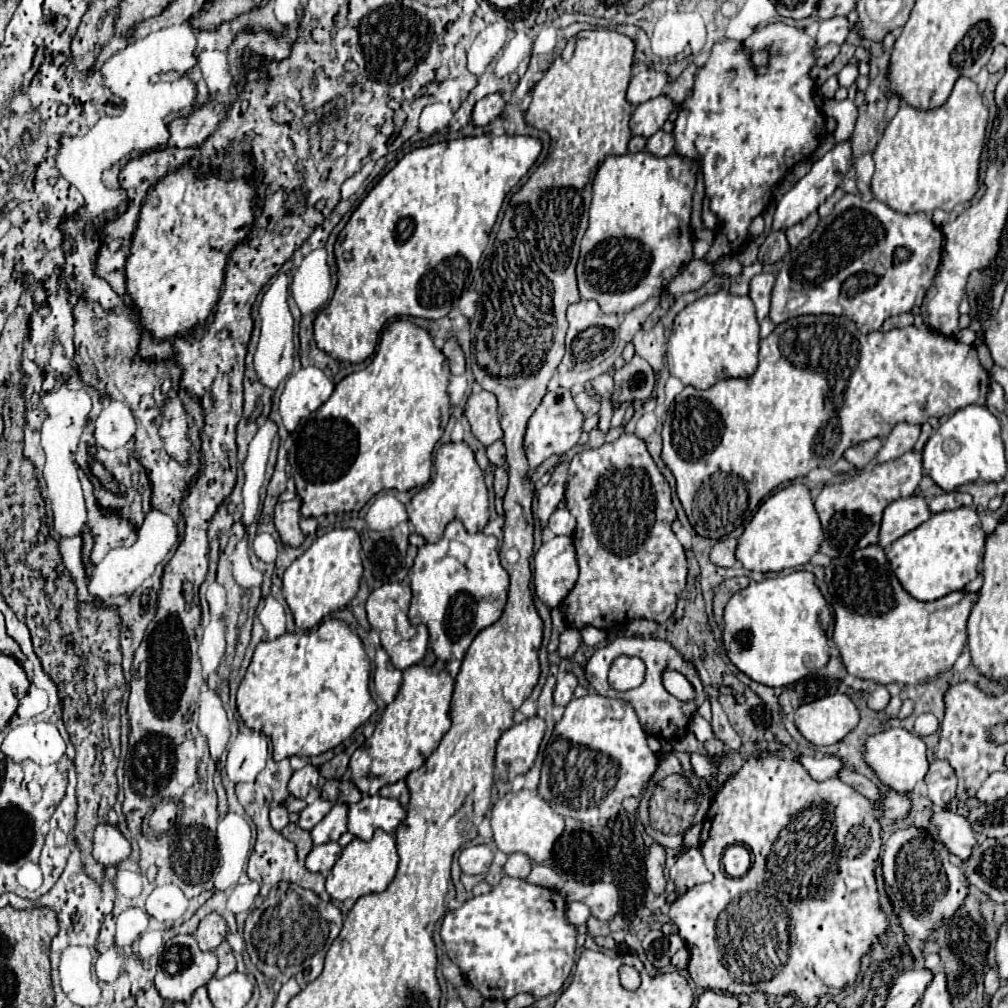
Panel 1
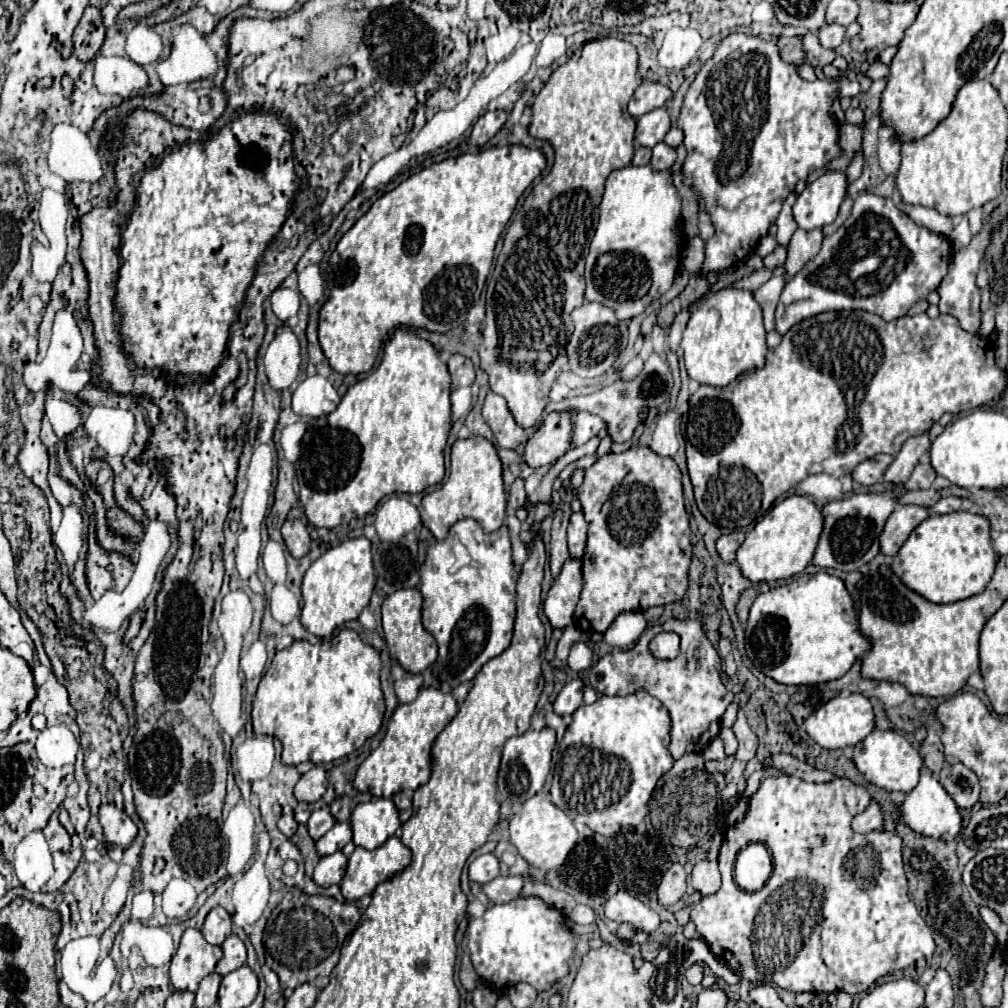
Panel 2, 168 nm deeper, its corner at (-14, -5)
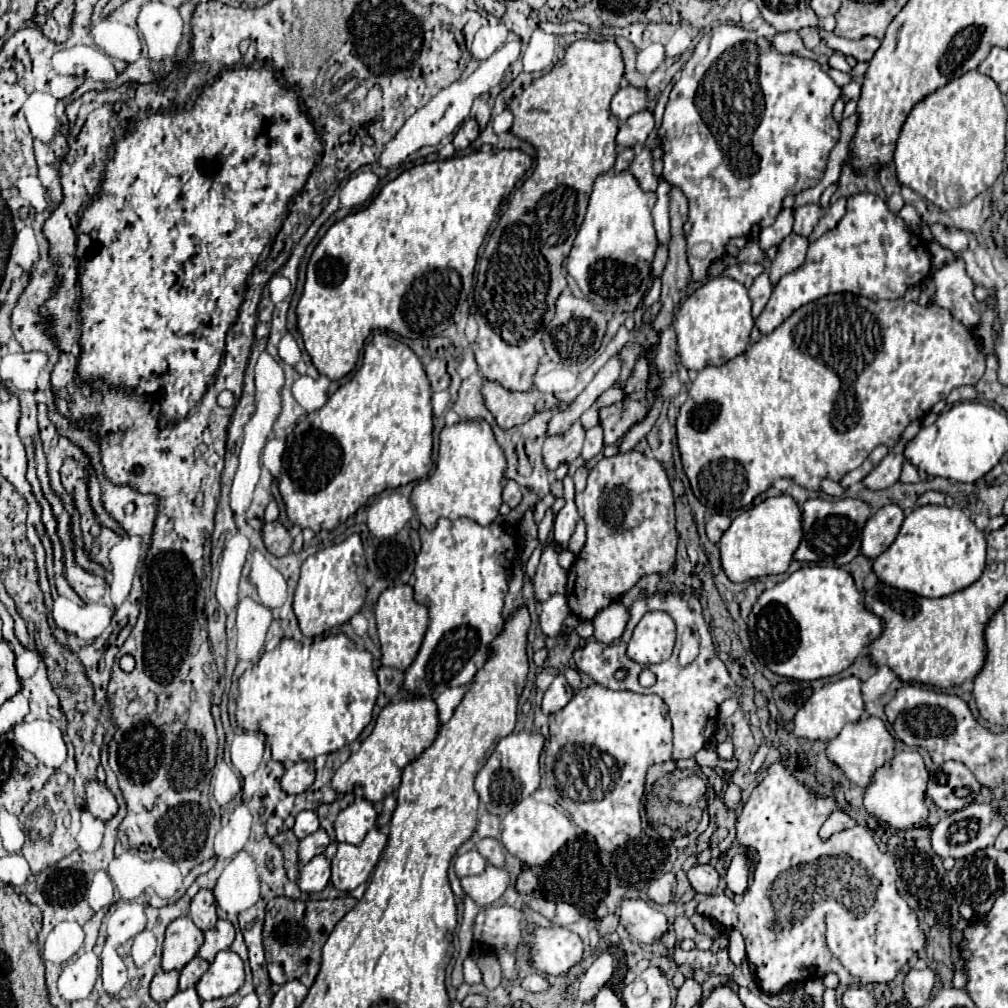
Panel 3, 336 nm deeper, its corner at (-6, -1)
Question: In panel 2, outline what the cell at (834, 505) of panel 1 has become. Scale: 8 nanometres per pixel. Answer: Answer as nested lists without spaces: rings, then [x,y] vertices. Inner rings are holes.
[[[922,460],[910,480],[906,484],[902,484],[900,488],[892,490],[892,492],[882,492],[882,494],[852,494],[844,500],[836,500],[836,502],[828,502],[822,508],[822,516],[824,516],[824,530],[820,534],[812,564],[822,566],[822,568],[836,568],[842,572],[854,572],[860,570],[860,566],[864,566],[866,562],[870,562],[878,552],[878,536],[884,528],[884,522],[888,520],[888,516],[892,514],[894,506],[896,506],[896,494],[904,492],[904,490],[918,490],[918,488],[930,488],[932,482],[936,478],[936,472],[932,470],[930,462]]]

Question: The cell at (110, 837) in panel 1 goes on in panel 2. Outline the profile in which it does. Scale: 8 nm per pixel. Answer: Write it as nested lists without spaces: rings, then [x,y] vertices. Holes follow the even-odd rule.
[[[102,804],[98,810],[100,824],[104,828],[104,838],[110,846],[120,846],[122,850],[132,844],[138,828],[136,824],[126,816],[126,812],[118,810],[114,804]]]

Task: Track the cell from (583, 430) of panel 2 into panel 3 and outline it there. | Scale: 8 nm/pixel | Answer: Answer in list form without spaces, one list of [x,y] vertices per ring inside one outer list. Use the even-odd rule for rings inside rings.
[[[580,420],[574,422],[568,430],[564,430],[564,434],[552,434],[544,442],[546,468],[554,472],[558,464],[572,462],[574,458],[578,458],[582,450],[582,442],[584,442],[584,426],[580,424]]]

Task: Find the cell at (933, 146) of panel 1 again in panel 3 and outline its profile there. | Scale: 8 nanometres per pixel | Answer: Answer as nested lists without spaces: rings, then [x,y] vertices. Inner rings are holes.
[[[978,70],[950,80],[944,88],[924,98],[908,116],[894,152],[896,178],[902,186],[912,188],[928,202],[934,202],[942,210],[952,210],[968,204],[972,198],[988,190],[1002,172],[1006,148],[1006,108],[996,82]]]

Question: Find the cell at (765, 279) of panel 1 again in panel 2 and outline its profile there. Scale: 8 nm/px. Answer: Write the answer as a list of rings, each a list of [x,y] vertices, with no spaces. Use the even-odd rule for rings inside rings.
[[[772,276],[766,284],[762,284],[754,292],[754,298],[756,298],[756,302],[760,304],[760,308],[764,312],[764,328],[768,332],[774,330],[774,310],[776,310],[776,304],[778,304],[778,298],[782,294],[784,284],[786,284],[784,276]]]

